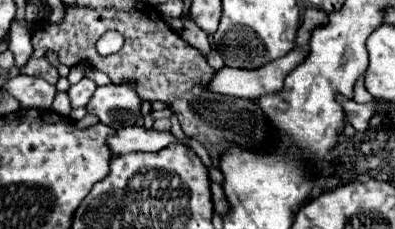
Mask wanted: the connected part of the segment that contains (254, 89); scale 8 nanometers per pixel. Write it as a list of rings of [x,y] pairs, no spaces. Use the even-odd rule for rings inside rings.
[[[309,45],[297,47],[289,51],[285,57],[261,67],[261,69],[233,69],[223,67],[213,81],[209,83],[209,89],[223,95],[243,97],[243,99],[257,99],[269,93],[277,93],[283,89],[283,79],[289,71],[293,71],[305,57],[309,55]]]

